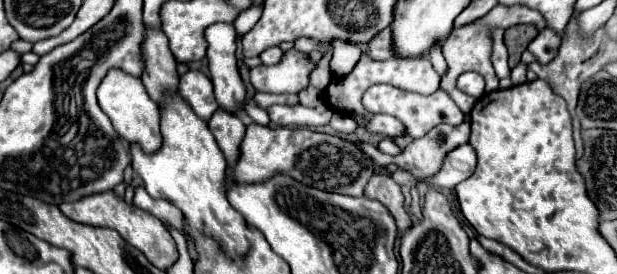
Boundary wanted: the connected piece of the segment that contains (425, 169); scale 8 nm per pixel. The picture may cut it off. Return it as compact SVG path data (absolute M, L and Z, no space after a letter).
M463 122L463 124L459 124L459 126L449 126L449 124L439 124L439 126L435 126L435 128L433 128L431 132L427 132L423 138L413 140L399 156L381 154L375 146L371 146L371 144L367 144L367 142L355 142L355 144L357 144L357 146L365 152L365 156L369 156L377 166L387 166L387 164L395 162L399 168L411 172L417 180L425 180L425 178L433 176L433 174L441 168L443 158L445 158L447 152L451 152L451 150L457 148L459 144L465 144L467 140L469 140L469 124Z

